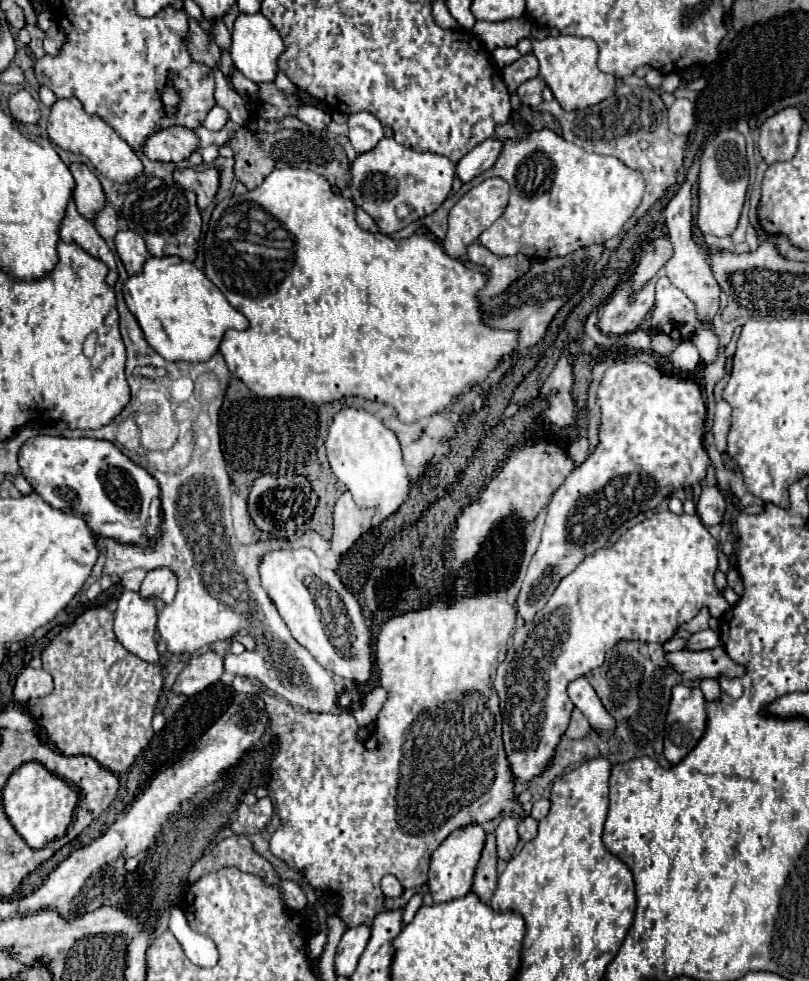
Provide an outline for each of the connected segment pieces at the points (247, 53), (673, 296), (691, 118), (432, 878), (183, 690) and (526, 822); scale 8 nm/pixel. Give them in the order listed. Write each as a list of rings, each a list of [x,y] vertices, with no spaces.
[[[241,14],[235,20],[235,28],[233,28],[233,44],[231,44],[231,58],[237,66],[237,70],[253,80],[255,84],[265,84],[265,82],[273,82],[277,76],[277,60],[279,56],[285,52],[285,44],[279,36],[279,32],[275,30],[275,26],[263,16],[263,14]]]
[[[661,276],[655,284],[655,310],[651,326],[675,340],[685,340],[695,332],[695,328],[699,328],[695,306],[685,292],[669,282],[667,276]]]
[[[677,98],[673,106],[669,108],[669,124],[671,132],[687,134],[693,124],[695,124],[695,114],[693,114],[693,104],[687,98]]]
[[[469,824],[463,828],[453,830],[439,848],[431,854],[429,860],[429,892],[433,894],[433,902],[449,902],[459,896],[465,896],[473,886],[473,874],[477,868],[477,862],[481,858],[481,850],[485,846],[485,830],[481,824]]]
[[[215,652],[201,654],[183,668],[183,672],[177,676],[171,692],[193,696],[193,694],[205,690],[207,686],[215,684],[221,678],[221,674],[223,674],[223,658]]]
[[[531,816],[523,818],[523,820],[519,822],[519,838],[521,838],[521,842],[529,842],[529,840],[533,840],[535,836],[537,836],[537,822],[535,822]]]

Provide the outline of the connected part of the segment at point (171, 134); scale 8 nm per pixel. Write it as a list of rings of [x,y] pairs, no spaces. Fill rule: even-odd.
[[[169,126],[153,132],[143,142],[143,154],[149,160],[161,162],[181,162],[189,158],[193,150],[197,150],[197,136],[195,132],[183,126]]]

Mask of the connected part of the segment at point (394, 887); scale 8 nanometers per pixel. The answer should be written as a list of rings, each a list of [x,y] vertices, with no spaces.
[[[383,876],[383,880],[381,880],[381,890],[383,890],[383,894],[389,896],[389,898],[397,898],[397,896],[403,894],[403,886],[399,884],[399,880],[397,880],[395,876]]]

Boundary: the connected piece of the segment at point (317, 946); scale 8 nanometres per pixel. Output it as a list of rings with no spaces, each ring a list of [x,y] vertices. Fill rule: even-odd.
[[[319,932],[319,934],[315,934],[313,938],[309,938],[309,942],[307,942],[307,956],[309,956],[311,962],[317,962],[317,960],[319,960],[319,956],[321,956],[321,952],[323,952],[325,940],[327,940],[325,932]]]

